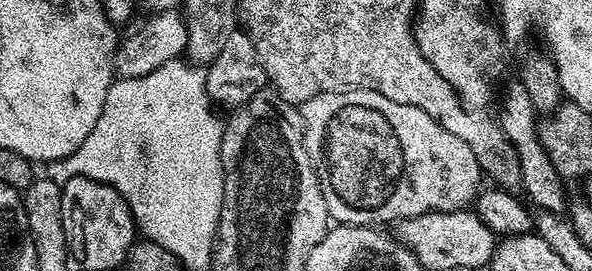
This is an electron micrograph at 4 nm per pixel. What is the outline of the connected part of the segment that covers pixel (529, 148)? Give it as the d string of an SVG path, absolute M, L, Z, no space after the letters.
M515 80L508 86L503 100L503 116L505 120L500 123L501 131L520 158L522 189L539 206L538 209L562 215L569 205L569 197L567 198L565 192L566 185L537 136L539 116L534 110L534 103L531 102L524 81Z

